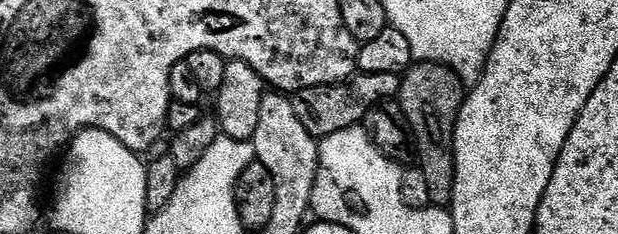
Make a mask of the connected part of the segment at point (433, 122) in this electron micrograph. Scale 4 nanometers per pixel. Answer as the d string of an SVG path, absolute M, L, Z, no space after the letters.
M416 61L406 74L397 99L399 106L411 125L415 137L417 169L429 183L432 203L444 208L450 207L455 179L455 125L459 110L463 106L465 84L458 74L440 62Z

